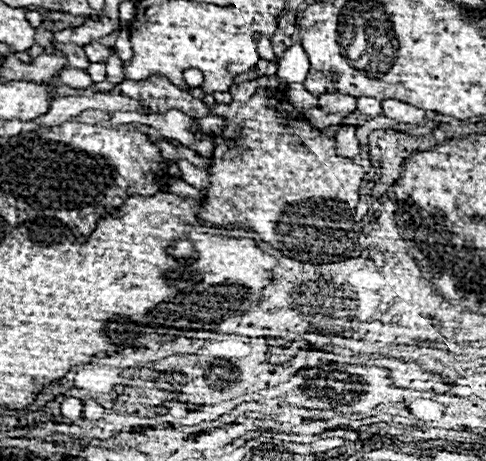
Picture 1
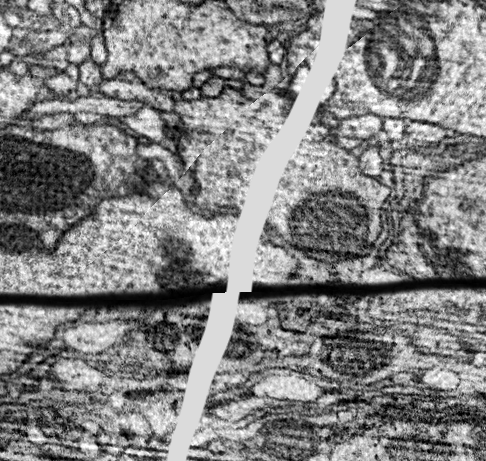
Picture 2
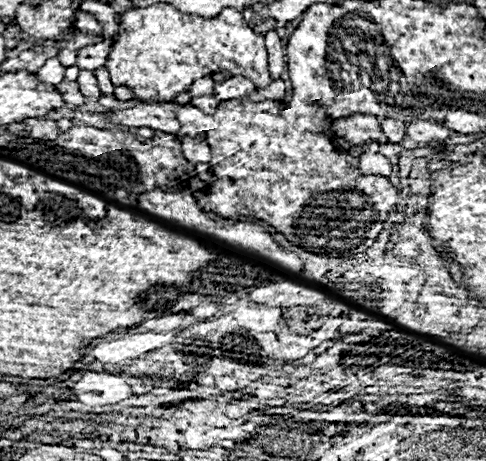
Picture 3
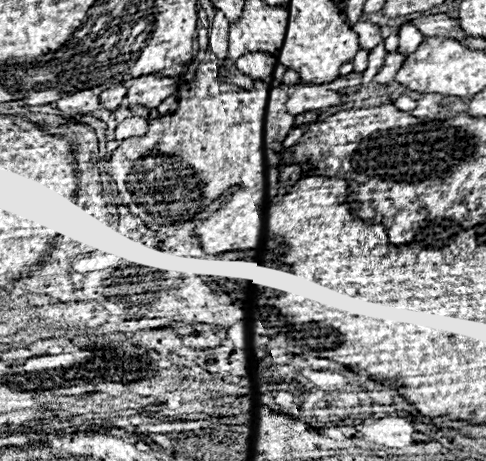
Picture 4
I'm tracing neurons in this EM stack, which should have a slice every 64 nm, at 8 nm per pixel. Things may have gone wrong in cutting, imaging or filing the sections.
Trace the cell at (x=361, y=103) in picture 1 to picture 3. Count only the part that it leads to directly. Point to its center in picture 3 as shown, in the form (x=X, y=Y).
(x=396, y=130)

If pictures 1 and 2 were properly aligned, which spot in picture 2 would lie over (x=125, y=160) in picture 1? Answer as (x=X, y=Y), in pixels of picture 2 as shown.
(x=96, y=161)

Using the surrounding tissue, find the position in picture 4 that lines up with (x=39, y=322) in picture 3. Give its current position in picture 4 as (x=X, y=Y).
(x=451, y=358)

